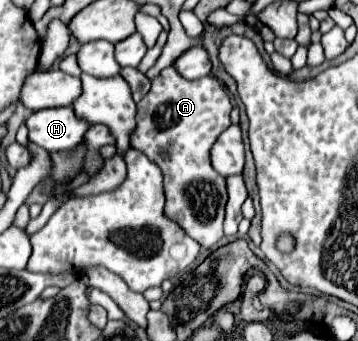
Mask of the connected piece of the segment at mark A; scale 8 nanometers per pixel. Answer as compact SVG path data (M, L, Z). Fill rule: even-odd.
M173 66L161 70L161 74L151 82L151 90L147 92L145 100L141 100L141 108L137 104L137 130L131 136L131 146L145 152L149 160L153 160L163 170L165 178L163 186L167 198L165 214L177 220L183 226L183 230L203 248L209 248L223 238L223 216L227 204L225 176L217 174L217 170L209 160L209 152L219 134L225 128L229 128L231 108L233 104L215 76L205 76L199 80L183 80L183 76Z

